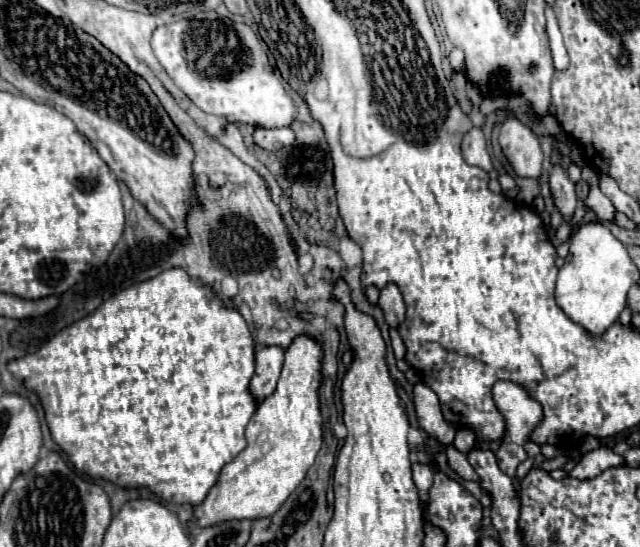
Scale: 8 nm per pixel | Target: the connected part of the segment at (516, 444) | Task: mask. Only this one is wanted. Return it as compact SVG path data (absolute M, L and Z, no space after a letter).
M497 381L493 385L493 401L495 401L499 413L505 419L505 437L503 437L501 447L497 451L497 461L499 461L501 471L505 471L509 477L515 477L517 465L527 459L525 443L529 441L529 435L533 433L533 429L543 421L543 407L529 393L527 387L519 385L519 383L513 383L513 381Z

